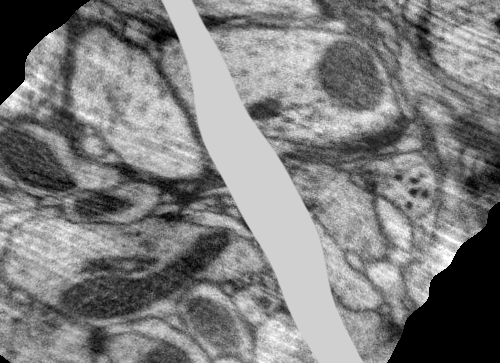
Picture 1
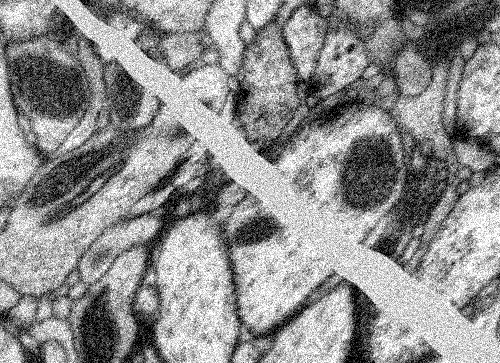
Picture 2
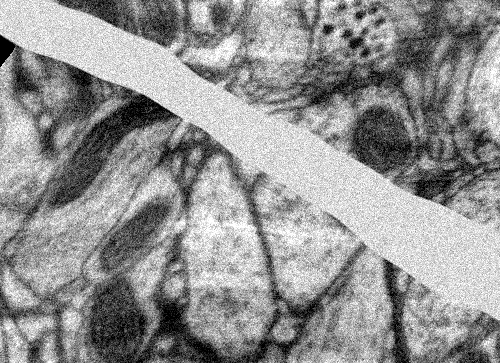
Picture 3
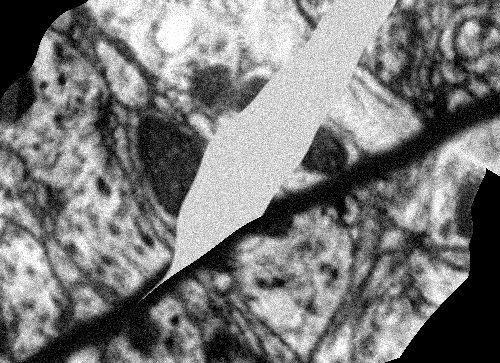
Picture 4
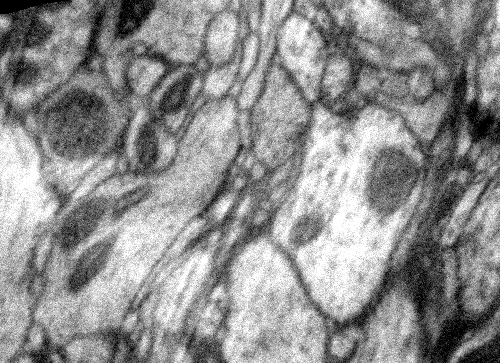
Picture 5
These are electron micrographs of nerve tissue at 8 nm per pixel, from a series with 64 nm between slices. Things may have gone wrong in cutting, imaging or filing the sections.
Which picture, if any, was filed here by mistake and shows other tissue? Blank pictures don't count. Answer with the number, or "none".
4

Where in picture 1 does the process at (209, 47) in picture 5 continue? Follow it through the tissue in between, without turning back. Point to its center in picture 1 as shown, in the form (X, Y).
(336, 273)

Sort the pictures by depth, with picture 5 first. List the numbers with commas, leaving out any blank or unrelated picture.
5, 2, 1, 3

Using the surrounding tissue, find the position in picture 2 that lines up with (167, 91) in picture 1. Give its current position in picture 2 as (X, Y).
(234, 291)

